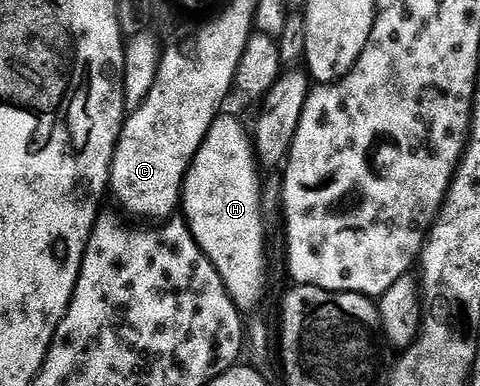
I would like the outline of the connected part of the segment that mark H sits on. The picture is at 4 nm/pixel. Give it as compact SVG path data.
M221 114L210 126L198 154L192 159L182 193L182 216L192 232L192 238L206 258L214 262L234 306L241 314L254 311L263 302L268 284L268 252L264 249L264 216L260 213L262 179L259 171L261 169L249 129L248 132L244 129L242 121Z

